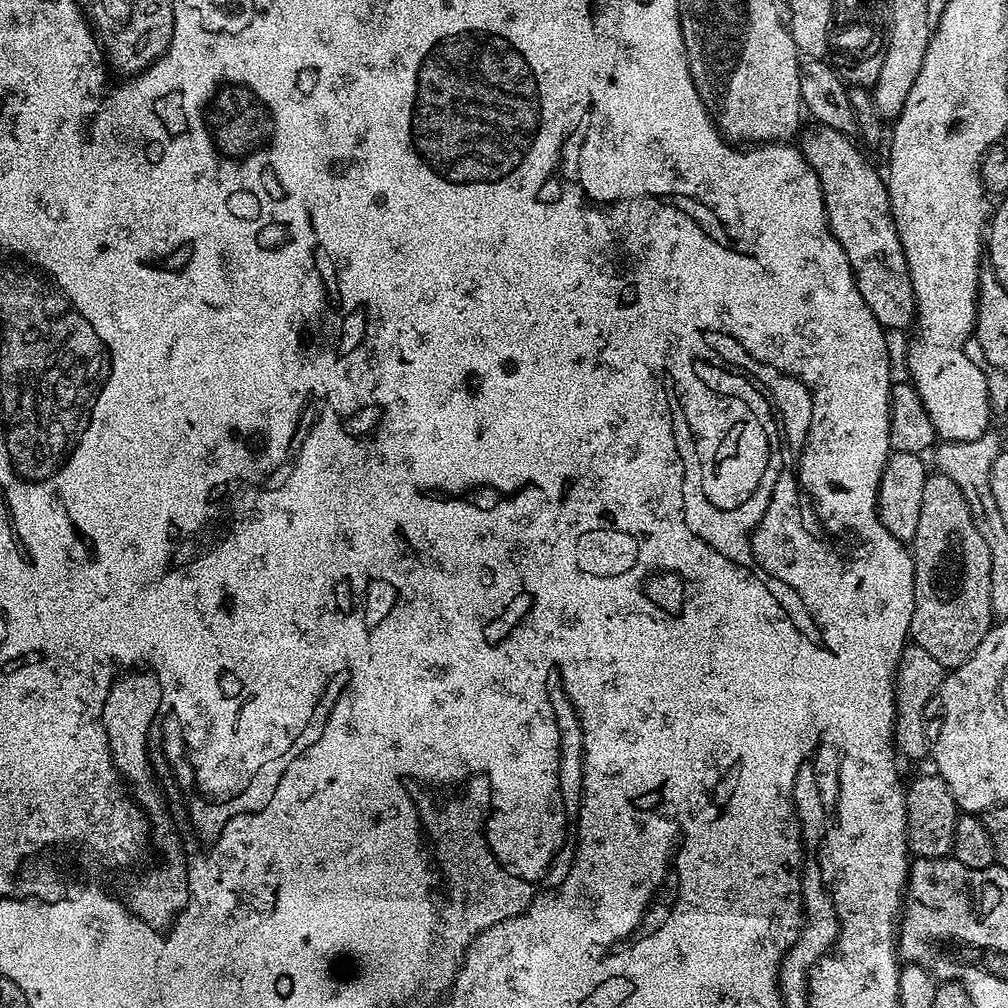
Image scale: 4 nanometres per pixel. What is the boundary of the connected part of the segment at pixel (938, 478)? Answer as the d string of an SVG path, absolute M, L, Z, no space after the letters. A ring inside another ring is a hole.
M933 471L922 486L922 514L918 514L918 530L910 542L914 566L914 614L910 629L911 643L931 654L946 670L962 666L986 638L994 623L992 614L992 559L990 548L970 514L960 491L941 472Z

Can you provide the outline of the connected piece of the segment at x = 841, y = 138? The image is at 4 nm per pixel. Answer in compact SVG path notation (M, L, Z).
M815 122L809 125L799 133L798 147L814 174L818 174L828 228L838 238L842 250L846 250L858 294L862 294L862 302L870 306L870 314L878 318L885 330L911 329L916 318L914 286L894 226L885 177L872 169L871 162L852 145L849 136L830 130L830 126Z

